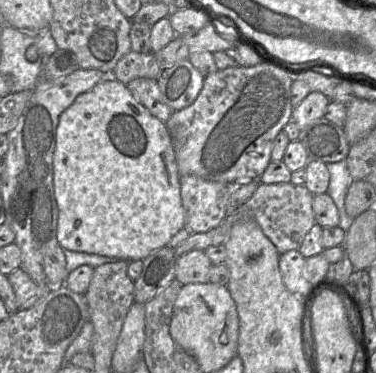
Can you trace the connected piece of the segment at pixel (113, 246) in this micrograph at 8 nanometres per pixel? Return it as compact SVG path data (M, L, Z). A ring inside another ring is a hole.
M106 76L92 89L77 96L59 116L53 154L53 188L58 206L57 240L62 249L113 257L125 261L143 260L155 250L166 247L170 239L185 226L185 211L181 202L179 174L175 151L166 124L154 117L131 94L126 84Z

